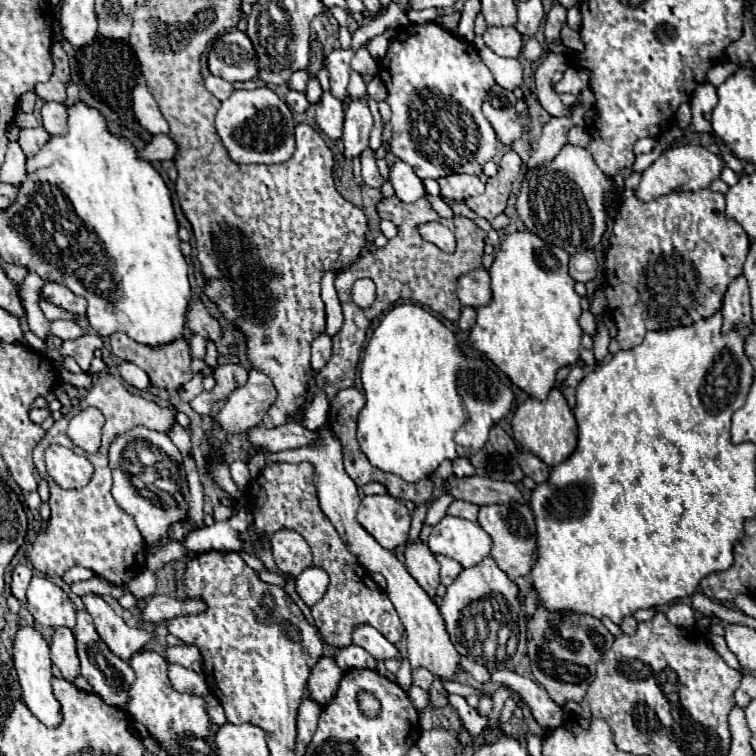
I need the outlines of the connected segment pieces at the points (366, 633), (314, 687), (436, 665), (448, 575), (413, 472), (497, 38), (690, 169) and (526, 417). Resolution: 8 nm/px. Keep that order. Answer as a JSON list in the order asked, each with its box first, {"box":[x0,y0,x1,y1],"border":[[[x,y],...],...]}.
[{"box":[353,625,401,661],"border":[[[361,625],[353,631],[353,643],[369,651],[377,661],[387,661],[387,659],[401,659],[397,647],[389,643],[377,629],[371,625]]]},{"box":[307,657,343,705],"border":[[[321,657],[309,675],[307,695],[313,697],[317,703],[327,705],[333,699],[341,677],[343,677],[343,669],[335,663],[335,659]]]},{"box":[281,425,459,681],"border":[[[323,425],[317,429],[317,441],[311,447],[299,447],[291,453],[281,453],[283,463],[301,463],[307,461],[313,465],[315,469],[315,485],[319,491],[319,501],[321,501],[321,509],[323,513],[329,517],[329,521],[335,525],[337,533],[341,535],[343,543],[347,545],[347,549],[359,559],[359,563],[371,573],[377,571],[387,579],[387,595],[391,599],[391,603],[395,605],[403,625],[405,625],[405,633],[407,633],[407,649],[409,649],[409,661],[413,665],[413,669],[417,667],[425,667],[429,669],[435,677],[449,681],[457,677],[459,671],[459,653],[455,651],[455,647],[449,641],[449,635],[445,631],[445,623],[443,617],[439,615],[439,607],[433,603],[433,599],[419,587],[419,583],[409,575],[409,571],[405,569],[405,565],[393,555],[393,551],[383,549],[355,519],[357,507],[361,503],[359,497],[359,489],[355,485],[355,481],[347,475],[345,467],[343,467],[343,451],[341,451],[341,443],[339,437],[331,431],[329,425]]]},{"box":[435,555,463,585],"border":[[[435,555],[435,559],[437,559],[439,565],[441,565],[441,583],[443,583],[443,585],[451,585],[453,579],[463,571],[463,567],[461,567],[457,561],[447,559],[447,557],[443,557],[443,555]]]},{"box":[357,303,513,483],"border":[[[415,303],[393,307],[375,327],[361,361],[361,383],[367,403],[359,413],[357,439],[373,467],[399,475],[415,483],[435,473],[441,461],[471,457],[489,437],[489,429],[499,423],[513,405],[513,389],[503,383],[499,369],[485,359],[467,357],[457,345],[455,335],[429,311]]]},{"box":[483,27,523,57],"border":[[[487,27],[483,33],[485,45],[501,57],[519,57],[523,37],[515,27]]]},{"box":[637,145,725,201],"border":[[[677,145],[663,155],[641,175],[641,185],[637,189],[637,197],[643,201],[651,201],[655,197],[673,193],[673,191],[699,191],[703,187],[709,187],[711,181],[715,181],[725,167],[725,161],[721,155],[711,153],[709,149],[701,145]]]},{"box":[511,389,577,467],"border":[[[551,389],[545,401],[531,397],[525,403],[521,403],[515,411],[511,427],[513,427],[515,441],[527,451],[531,451],[533,455],[537,455],[549,467],[555,467],[561,461],[565,461],[577,447],[577,423],[559,389]]]}]

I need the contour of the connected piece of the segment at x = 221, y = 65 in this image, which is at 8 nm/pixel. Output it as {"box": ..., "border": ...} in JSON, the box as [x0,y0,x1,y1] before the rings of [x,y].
{"box":[209,31,259,83],"border":[[[243,31],[225,33],[209,53],[209,71],[229,83],[257,81],[259,65],[251,39]]]}

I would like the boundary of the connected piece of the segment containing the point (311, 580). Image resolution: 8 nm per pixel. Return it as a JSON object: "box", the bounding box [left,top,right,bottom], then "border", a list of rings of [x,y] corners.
{"box":[295,567,329,607],"border":[[[307,567],[297,579],[295,579],[297,593],[301,599],[311,607],[325,595],[329,587],[329,575],[321,567]]]}

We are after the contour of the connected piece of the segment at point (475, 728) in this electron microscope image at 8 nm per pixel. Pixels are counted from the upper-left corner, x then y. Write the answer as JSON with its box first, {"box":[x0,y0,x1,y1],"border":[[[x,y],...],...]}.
{"box":[448,694,487,737],"border":[[[455,694],[448,695],[450,704],[457,710],[469,733],[473,737],[481,734],[487,725],[487,717],[480,716],[475,708],[469,707],[464,697]]]}

